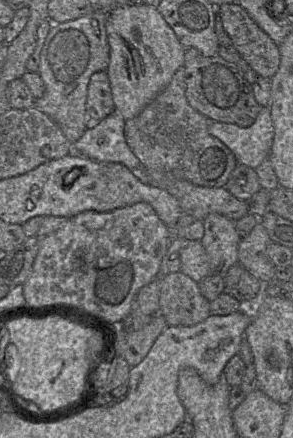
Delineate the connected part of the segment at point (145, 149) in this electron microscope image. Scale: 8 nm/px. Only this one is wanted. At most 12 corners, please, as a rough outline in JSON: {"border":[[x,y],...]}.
{"border":[[185,71],[124,137],[145,171],[225,187],[238,162],[185,96]]}

